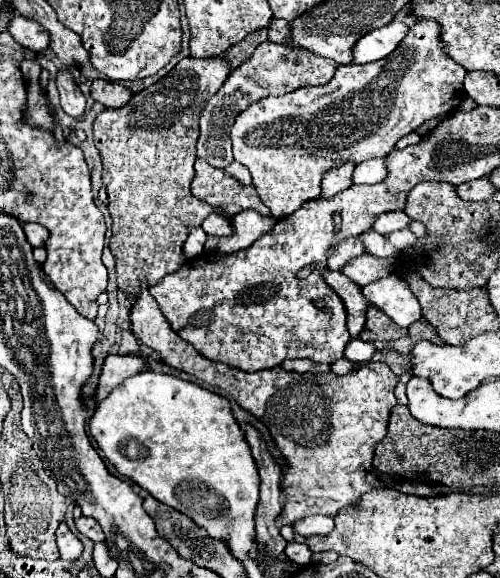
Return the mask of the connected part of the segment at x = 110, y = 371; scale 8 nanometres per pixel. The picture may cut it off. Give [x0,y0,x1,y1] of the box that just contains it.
[94,355,146,399]

